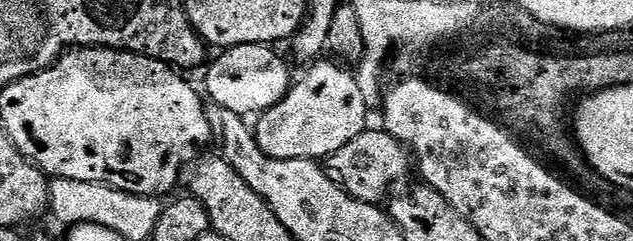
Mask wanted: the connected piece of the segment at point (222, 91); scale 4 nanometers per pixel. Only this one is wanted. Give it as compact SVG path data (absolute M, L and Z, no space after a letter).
M242 44L241 46L222 49L222 51L216 55L219 57L217 57L212 64L210 61L205 68L205 73L207 72L207 92L205 88L206 99L210 101L214 107L224 108L244 118L250 117L250 112L262 114L265 110L277 106L277 102L281 102L281 100L287 96L287 92L292 88L293 77L291 78L290 66L287 65L275 51L276 49L274 47L265 44Z

